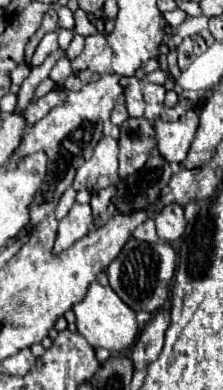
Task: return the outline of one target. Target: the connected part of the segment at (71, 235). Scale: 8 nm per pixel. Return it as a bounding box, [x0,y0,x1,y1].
[55,204,97,252]

